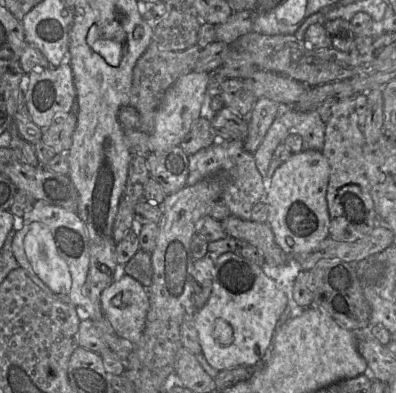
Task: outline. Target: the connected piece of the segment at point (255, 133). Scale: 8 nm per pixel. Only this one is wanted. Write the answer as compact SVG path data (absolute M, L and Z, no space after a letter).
M268 98L256 99L247 120L248 135L244 141L244 148L254 154L262 142L269 127L279 114L279 105Z

